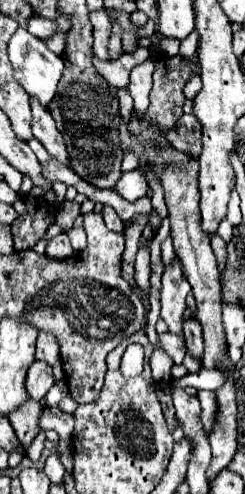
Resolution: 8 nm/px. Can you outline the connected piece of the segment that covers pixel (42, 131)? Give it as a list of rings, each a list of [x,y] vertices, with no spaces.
[[[32,99],[30,103],[32,103],[32,133],[34,133],[34,137],[46,147],[46,151],[54,159],[58,159],[62,165],[70,167],[68,151],[64,147],[64,137],[60,135],[52,115],[36,99]]]

